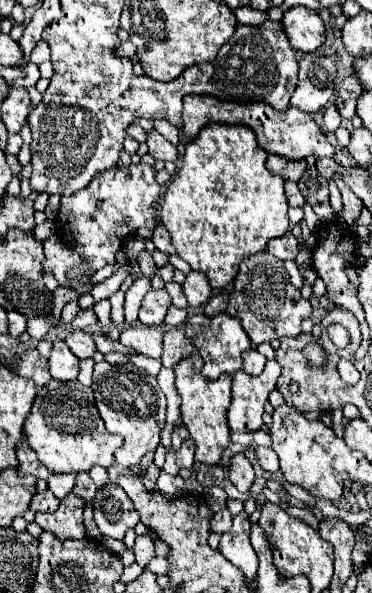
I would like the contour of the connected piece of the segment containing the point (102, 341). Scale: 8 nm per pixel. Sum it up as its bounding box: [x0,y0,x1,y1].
[94,333,132,355]

